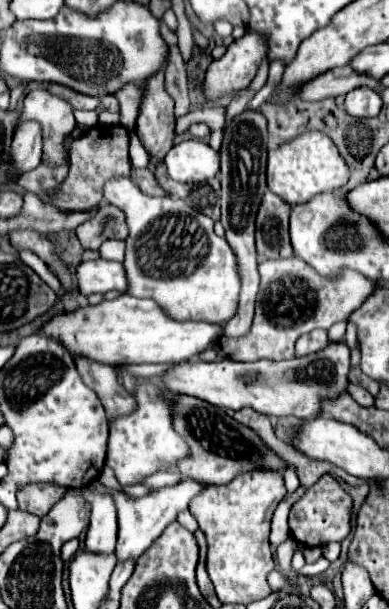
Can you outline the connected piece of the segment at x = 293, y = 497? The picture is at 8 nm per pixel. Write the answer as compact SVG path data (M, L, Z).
M300 486L296 492L288 494L288 498L284 498L284 500L278 504L278 508L276 508L276 512L274 512L274 518L272 518L272 532L270 532L270 544L272 544L272 548L276 548L278 544L282 544L282 542L286 542L286 540L290 538L288 512L290 512L290 508L294 506L294 502L298 502L298 500L306 494L306 490L308 490L308 488Z

